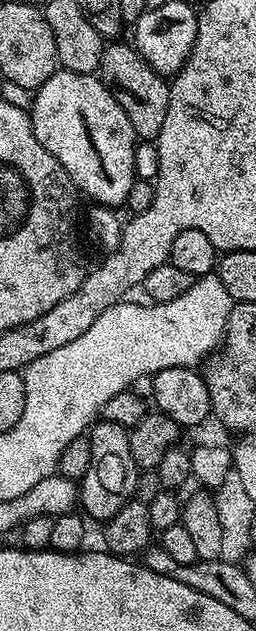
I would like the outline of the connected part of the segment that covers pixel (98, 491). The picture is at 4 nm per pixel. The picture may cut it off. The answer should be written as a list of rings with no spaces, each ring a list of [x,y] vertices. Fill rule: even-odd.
[[[103,418],[97,419],[87,433],[88,469],[78,480],[78,504],[85,517],[107,522],[135,497],[141,469],[134,462],[134,454],[130,454],[128,434],[129,429]]]

